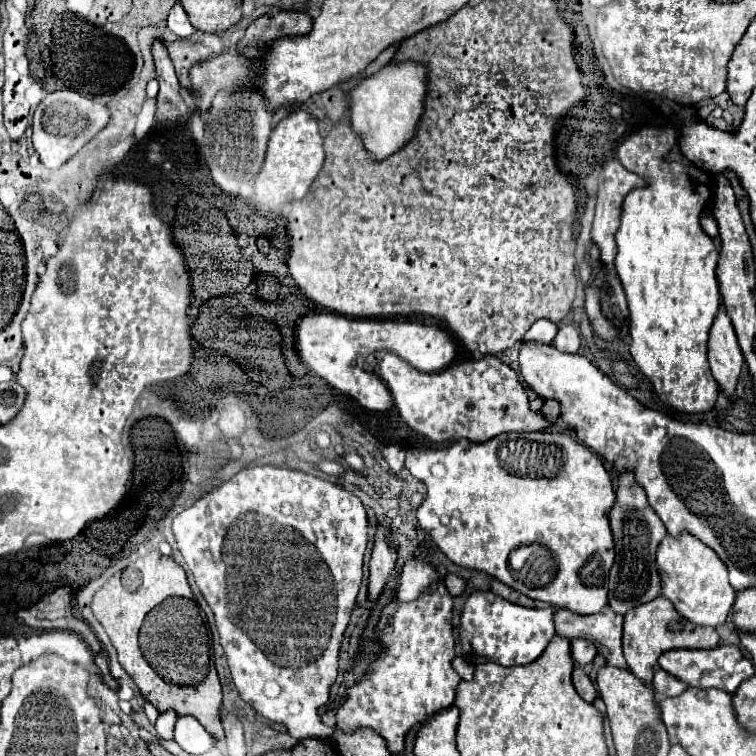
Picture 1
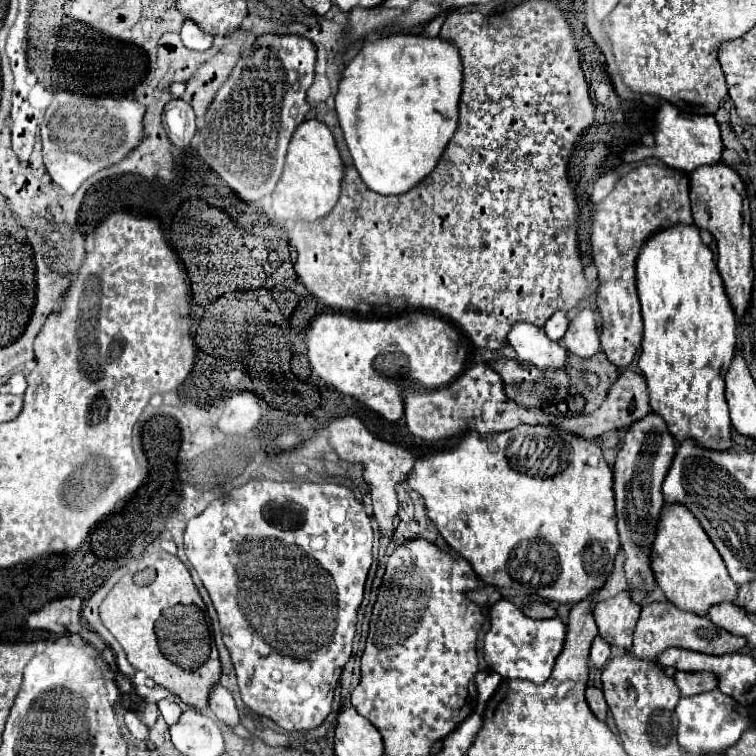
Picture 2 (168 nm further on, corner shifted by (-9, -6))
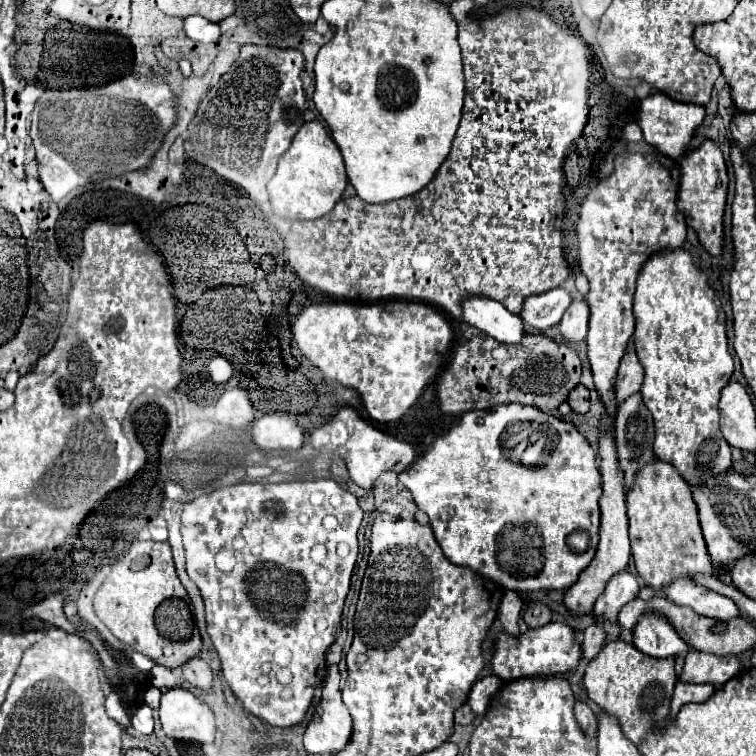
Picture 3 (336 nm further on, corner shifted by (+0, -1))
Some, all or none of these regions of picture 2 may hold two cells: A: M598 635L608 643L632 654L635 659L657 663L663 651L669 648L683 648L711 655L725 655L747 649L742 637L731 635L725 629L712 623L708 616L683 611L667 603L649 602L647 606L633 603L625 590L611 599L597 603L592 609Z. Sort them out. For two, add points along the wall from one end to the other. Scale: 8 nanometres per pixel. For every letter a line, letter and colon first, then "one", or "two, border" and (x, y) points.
A: two, border (642, 606), (633, 629), (631, 647), (628, 652)

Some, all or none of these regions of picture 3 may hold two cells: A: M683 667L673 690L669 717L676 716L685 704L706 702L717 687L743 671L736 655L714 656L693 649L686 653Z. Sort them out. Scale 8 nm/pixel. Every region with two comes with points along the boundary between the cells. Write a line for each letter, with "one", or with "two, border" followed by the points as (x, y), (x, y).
A: two, border (678, 679), (691, 683), (708, 682), (715, 688)

